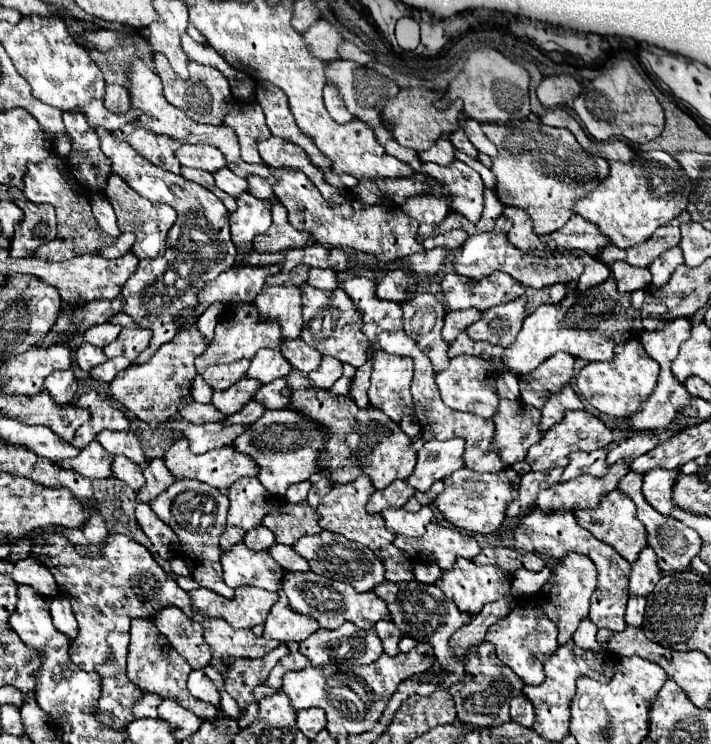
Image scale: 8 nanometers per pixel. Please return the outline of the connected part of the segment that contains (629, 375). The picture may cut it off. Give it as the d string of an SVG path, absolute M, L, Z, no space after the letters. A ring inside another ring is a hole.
M627 340L615 348L615 358L603 364L587 364L577 376L577 388L599 410L609 416L627 418L645 400L645 392L653 392L659 376L659 364L645 352L639 340Z

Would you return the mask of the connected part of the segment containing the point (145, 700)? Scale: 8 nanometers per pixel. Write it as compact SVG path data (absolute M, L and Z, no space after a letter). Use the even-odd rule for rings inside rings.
M143 694L135 704L133 704L133 714L135 718L157 718L157 706L161 704L159 696L153 694Z

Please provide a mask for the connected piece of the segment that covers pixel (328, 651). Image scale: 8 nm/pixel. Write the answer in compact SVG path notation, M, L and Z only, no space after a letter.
M345 622L335 630L319 628L309 636L309 640L301 642L299 648L301 654L305 654L311 660L311 666L325 666L325 664L337 664L337 666L353 666L353 664L371 664L383 654L383 644L375 630L361 630L353 622Z

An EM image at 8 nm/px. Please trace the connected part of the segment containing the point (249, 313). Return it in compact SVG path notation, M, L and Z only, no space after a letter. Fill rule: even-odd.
M237 304L221 316L215 328L215 338L207 346L207 350L195 360L195 368L199 374L203 374L209 364L229 364L241 358L253 358L261 348L277 348L281 340L283 338L281 338L281 330L277 322L261 320L255 304Z

